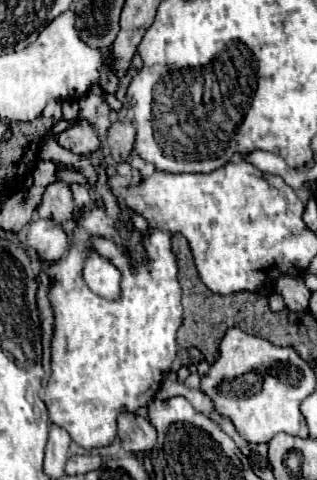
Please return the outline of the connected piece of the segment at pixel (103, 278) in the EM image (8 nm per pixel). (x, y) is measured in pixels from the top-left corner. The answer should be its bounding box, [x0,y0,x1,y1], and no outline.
[82,248,122,300]

